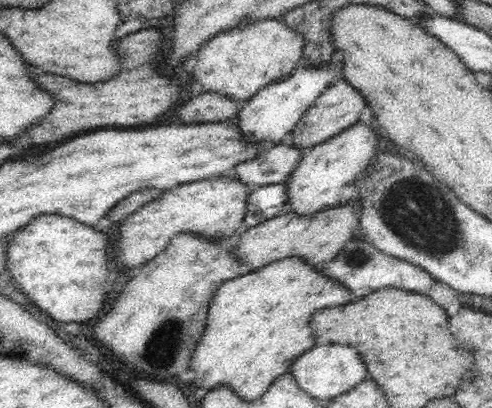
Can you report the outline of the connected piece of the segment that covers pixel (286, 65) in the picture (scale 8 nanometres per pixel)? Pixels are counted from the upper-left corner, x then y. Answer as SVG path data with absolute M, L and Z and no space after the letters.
M277 17L243 23L239 28L218 33L202 45L191 75L195 75L203 91L244 103L266 85L286 79L300 65L303 45L303 36Z

